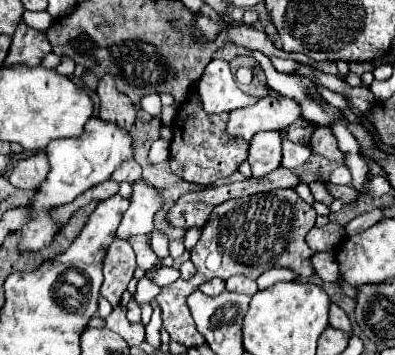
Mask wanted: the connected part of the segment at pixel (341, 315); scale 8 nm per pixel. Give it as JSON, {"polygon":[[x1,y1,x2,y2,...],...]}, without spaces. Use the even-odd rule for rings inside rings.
{"polygon":[[330,303,330,325,336,327,336,329,346,331,348,335,352,333,352,331,350,331,350,321,348,321,346,313,344,313,336,303]]}

